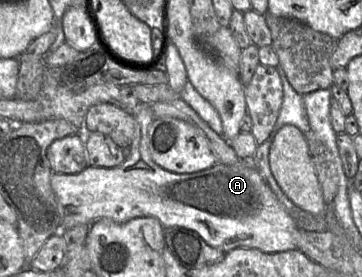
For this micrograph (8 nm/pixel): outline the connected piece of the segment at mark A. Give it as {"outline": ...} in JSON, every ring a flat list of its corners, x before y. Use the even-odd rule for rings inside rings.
{"outline":[[140,107,133,113,137,119,134,137,127,156,120,165,105,168,88,166,75,174,52,172,50,183,61,206,62,221,59,232,77,225,91,225,97,220,125,223,137,217,154,217,162,227,182,227,199,234,213,248,227,253,235,248,253,248,264,253,298,249,298,227,295,220,276,198,275,194,248,162,233,165,217,162,212,167,193,173,174,173,157,165,150,155,148,127,155,118,150,107]]}

